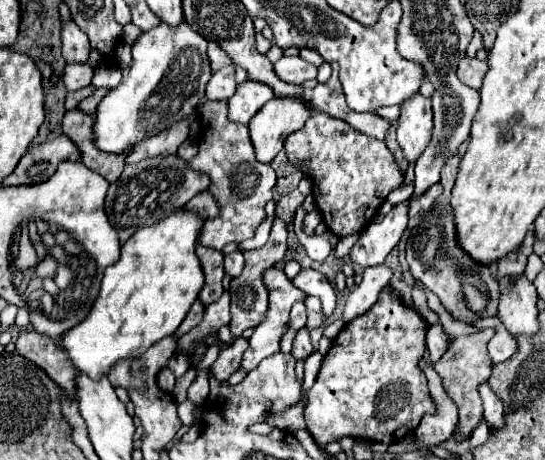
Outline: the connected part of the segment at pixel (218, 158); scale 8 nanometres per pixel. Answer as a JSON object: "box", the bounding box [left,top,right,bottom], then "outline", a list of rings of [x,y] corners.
{"box":[187,101,275,251],"outline":[[[227,101],[203,103],[203,113],[199,117],[201,125],[199,155],[187,163],[193,169],[207,173],[211,177],[209,191],[219,201],[221,215],[215,219],[207,219],[207,225],[203,225],[203,233],[199,235],[201,237],[199,243],[219,251],[231,241],[241,243],[255,235],[255,229],[265,219],[265,205],[273,197],[273,185],[275,185],[273,167],[255,159],[247,125],[227,121],[227,113],[229,113]]]}

